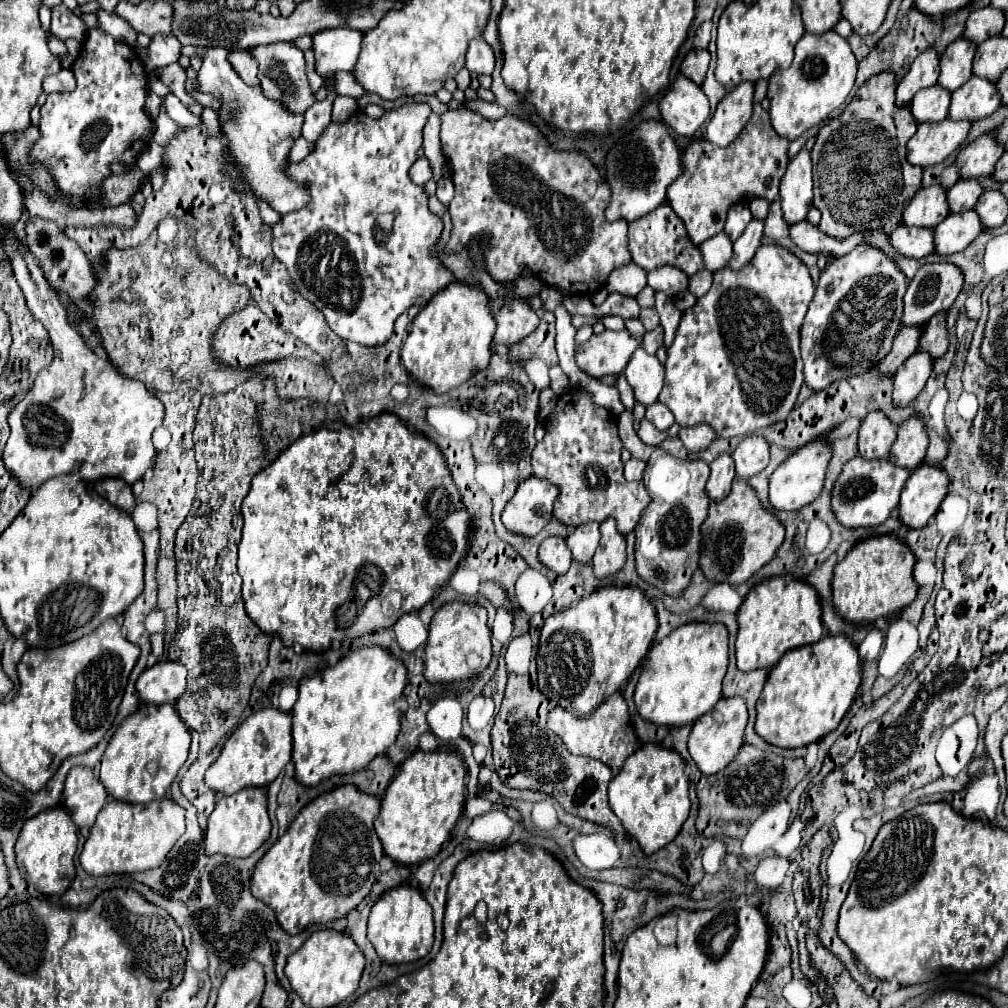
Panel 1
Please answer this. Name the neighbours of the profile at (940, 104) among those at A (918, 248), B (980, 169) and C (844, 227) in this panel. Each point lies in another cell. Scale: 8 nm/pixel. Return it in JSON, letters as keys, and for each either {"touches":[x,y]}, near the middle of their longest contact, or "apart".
{"A":"apart","B":"apart","C":{"touches":[912,113]}}

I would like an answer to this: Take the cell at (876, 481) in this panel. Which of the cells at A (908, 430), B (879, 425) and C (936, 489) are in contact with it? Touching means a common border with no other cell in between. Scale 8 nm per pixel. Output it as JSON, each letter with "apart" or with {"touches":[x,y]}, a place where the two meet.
{"A":{"touches":[898,465]},"B":{"touches":[872,458]},"C":{"touches":[901,491]}}

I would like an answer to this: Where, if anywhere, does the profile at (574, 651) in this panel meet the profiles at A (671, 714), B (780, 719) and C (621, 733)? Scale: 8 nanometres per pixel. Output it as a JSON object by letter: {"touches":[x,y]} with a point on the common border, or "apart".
{"A":{"touches":[647,651]},"B":"apart","C":{"touches":[591,713]}}

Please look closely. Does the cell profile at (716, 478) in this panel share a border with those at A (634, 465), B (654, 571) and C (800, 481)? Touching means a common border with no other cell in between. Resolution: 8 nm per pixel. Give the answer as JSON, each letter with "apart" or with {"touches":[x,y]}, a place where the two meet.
{"A":"apart","B":{"touches":[706,483]},"C":"apart"}

